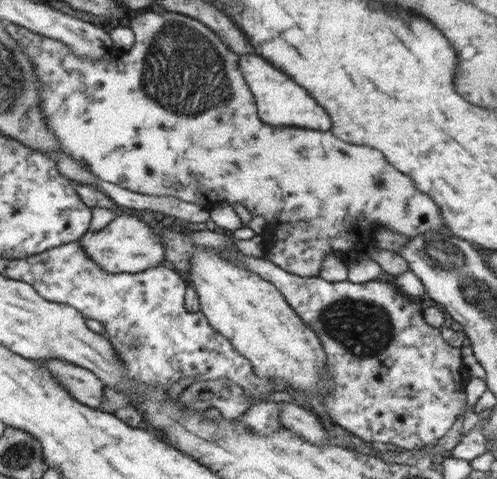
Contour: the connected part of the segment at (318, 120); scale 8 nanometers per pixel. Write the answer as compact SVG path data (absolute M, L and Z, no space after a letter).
M260 54L240 55L239 70L245 78L256 101L257 113L262 122L274 126L300 127L305 129L329 131L331 129L329 114L314 102L308 91L294 82L284 71Z

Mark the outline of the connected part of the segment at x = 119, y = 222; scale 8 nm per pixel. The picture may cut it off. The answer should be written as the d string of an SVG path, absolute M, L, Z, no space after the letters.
M117 216L102 230L98 230L94 234L88 232L79 240L82 243L82 249L86 251L86 255L90 256L90 259L102 271L106 271L110 275L144 272L155 266L162 265L162 260L164 260L164 243L160 242L160 238L154 232L150 232L146 222L138 220L136 216Z

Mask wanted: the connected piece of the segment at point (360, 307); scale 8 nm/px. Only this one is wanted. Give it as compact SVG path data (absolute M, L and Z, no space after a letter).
M236 249L224 252L226 253L226 258L230 258L230 262L244 267L244 270L252 270L254 274L270 282L280 291L282 297L295 310L302 322L316 333L316 336L322 342L322 349L326 353L325 372L331 376L331 382L333 382L331 391L323 398L324 408L326 408L326 412L328 412L328 416L333 422L344 428L344 430L351 432L360 446L365 447L371 443L390 443L407 451L419 449L436 442L442 436L446 436L448 430L454 426L454 422L466 412L466 404L468 402L466 401L465 382L462 374L460 374L463 365L461 348L454 348L454 346L450 346L448 342L444 341L440 329L432 327L424 319L423 308L418 303L409 300L408 296L399 291L394 285L379 280L355 284L348 280L344 280L344 282L327 282L320 277L300 277L282 270L282 267L276 266L276 264L268 261L266 258L248 257Z

